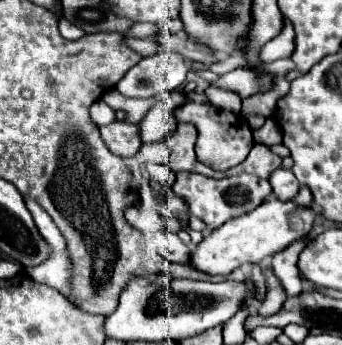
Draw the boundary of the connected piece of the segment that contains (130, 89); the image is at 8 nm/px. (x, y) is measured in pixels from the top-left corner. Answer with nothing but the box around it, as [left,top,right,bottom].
[116,51,188,97]

